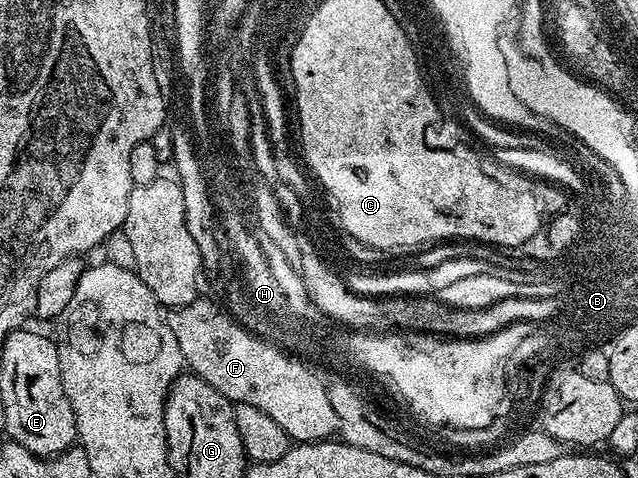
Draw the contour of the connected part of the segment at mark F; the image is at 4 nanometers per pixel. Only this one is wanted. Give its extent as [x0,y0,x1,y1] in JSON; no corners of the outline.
[169,298,328,442]

